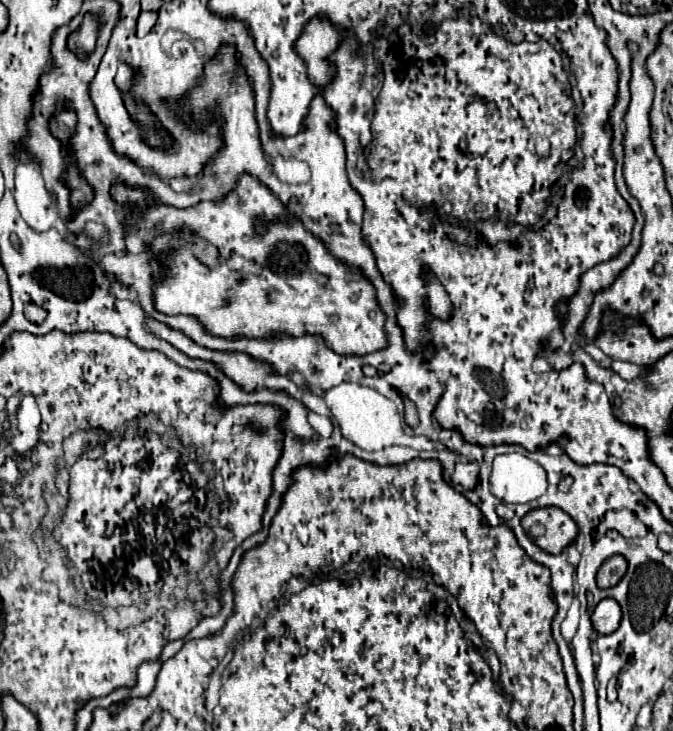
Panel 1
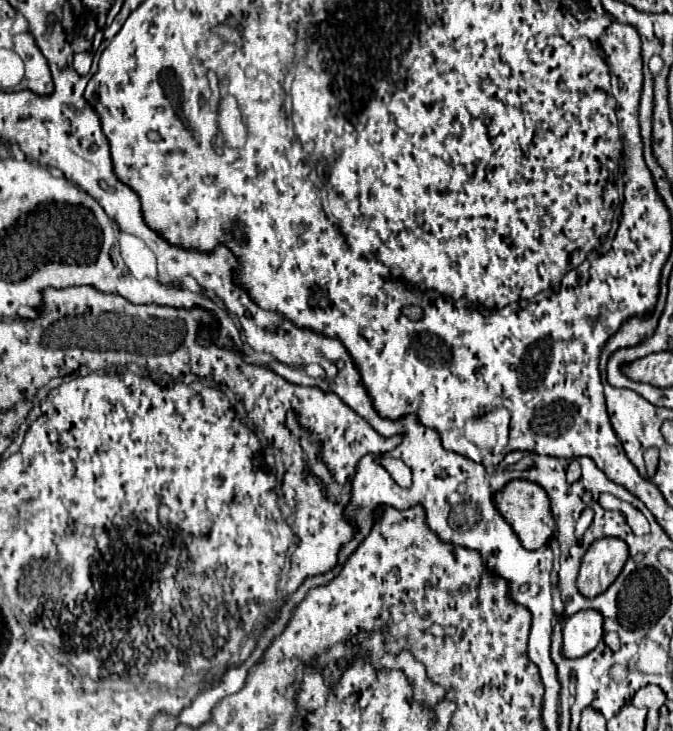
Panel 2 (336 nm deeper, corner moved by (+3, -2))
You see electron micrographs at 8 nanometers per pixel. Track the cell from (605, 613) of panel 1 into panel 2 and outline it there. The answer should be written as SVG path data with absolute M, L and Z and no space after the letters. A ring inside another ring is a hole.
M581 610L567 618L563 628L563 654L579 658L591 652L603 638L603 616L599 610Z

